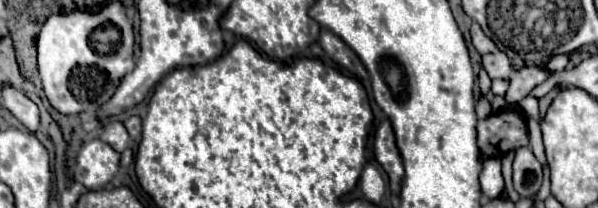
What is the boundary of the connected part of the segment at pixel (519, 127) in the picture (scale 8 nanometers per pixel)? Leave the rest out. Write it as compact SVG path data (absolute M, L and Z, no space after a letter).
M506 106L500 112L478 120L478 148L482 158L502 158L508 152L516 152L530 144L526 118L520 108Z

